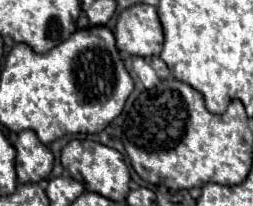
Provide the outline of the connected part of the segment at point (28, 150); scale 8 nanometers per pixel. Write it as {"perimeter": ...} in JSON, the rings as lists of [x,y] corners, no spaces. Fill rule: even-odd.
{"perimeter":[[[22,131],[18,135],[18,141],[16,141],[16,177],[20,183],[40,183],[44,179],[48,179],[50,171],[52,171],[52,153],[48,151],[46,145],[42,145],[36,137],[34,131]]]}

